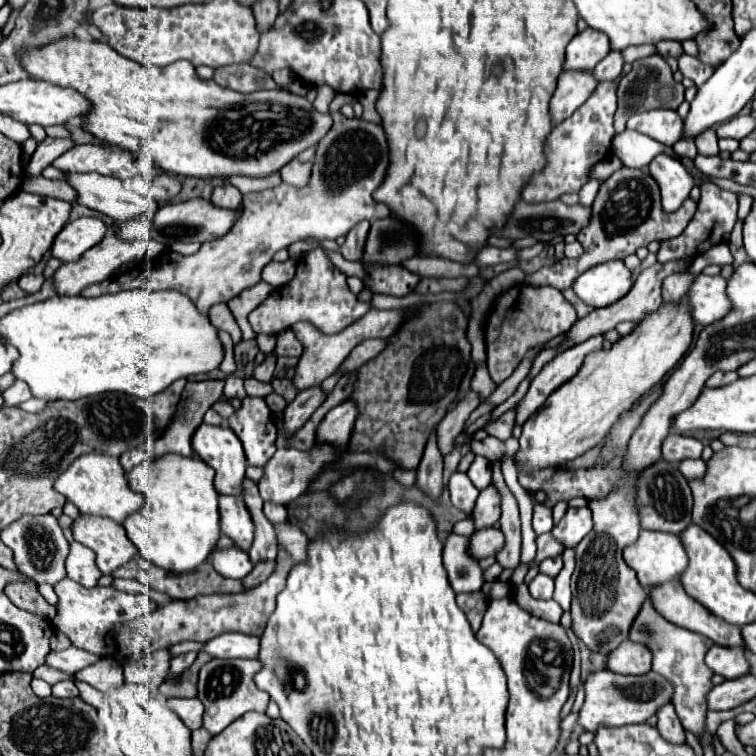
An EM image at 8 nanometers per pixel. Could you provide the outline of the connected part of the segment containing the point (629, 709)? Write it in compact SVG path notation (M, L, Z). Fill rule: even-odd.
M601 670L589 674L585 686L585 702L579 712L579 724L589 730L597 732L601 726L627 726L627 724L643 724L651 716L657 714L657 710L665 704L671 702L673 698L673 684L657 674L657 672L647 672L643 676L625 676L625 674L615 674L611 670Z

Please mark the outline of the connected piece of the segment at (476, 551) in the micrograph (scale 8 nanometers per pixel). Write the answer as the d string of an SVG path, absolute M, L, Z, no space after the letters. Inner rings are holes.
M481 528L475 530L469 536L469 548L467 552L475 558L487 558L487 556L495 556L499 552L499 548L503 548L503 532L495 530L495 528Z

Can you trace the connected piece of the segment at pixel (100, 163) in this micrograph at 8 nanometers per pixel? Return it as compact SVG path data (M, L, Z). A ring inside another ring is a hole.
M83 144L75 146L63 156L59 156L53 162L55 168L61 168L65 172L97 172L103 176L113 176L119 180L127 180L139 174L135 158L127 150L119 148L105 148L105 146L93 146Z

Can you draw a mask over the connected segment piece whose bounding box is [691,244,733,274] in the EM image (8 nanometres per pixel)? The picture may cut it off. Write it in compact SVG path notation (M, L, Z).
M717 244L715 248L707 250L705 254L697 256L693 266L691 266L691 272L693 274L701 274L701 270L705 266L711 266L711 264L719 264L719 266L725 266L725 264L733 264L733 256L729 252L729 246L727 244Z

